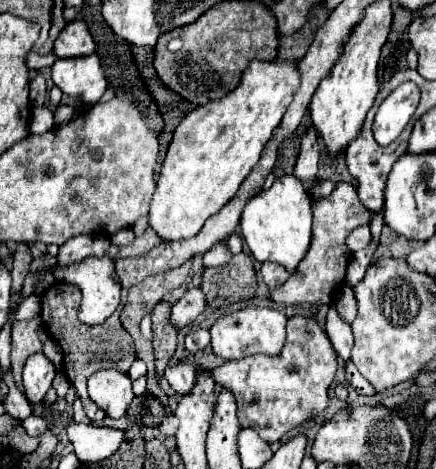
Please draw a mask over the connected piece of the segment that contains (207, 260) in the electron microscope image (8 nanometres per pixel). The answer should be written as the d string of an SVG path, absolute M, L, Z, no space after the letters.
M218 244L218 248L212 248L210 252L204 254L202 258L204 262L204 268L210 268L210 266L226 266L230 262L230 254L226 250L226 244Z

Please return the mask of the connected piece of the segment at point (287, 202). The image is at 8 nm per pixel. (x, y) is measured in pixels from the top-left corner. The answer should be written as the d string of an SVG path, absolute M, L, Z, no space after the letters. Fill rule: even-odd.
M294 176L276 178L268 190L256 194L244 208L240 232L250 254L258 262L274 262L288 268L288 272L294 272L310 246L310 230L312 230L310 206L312 206L310 194L298 178Z

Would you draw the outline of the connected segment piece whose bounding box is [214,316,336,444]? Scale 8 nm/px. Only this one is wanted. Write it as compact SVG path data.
M290 316L286 332L286 344L278 356L254 354L214 368L214 380L230 388L238 400L240 424L254 428L270 444L328 406L326 390L336 374L336 352L312 316Z

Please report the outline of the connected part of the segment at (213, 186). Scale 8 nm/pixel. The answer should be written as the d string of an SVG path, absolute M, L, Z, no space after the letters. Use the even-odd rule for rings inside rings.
M252 60L232 92L192 110L176 126L148 214L150 226L162 240L194 236L238 192L272 132L282 122L298 86L300 68L296 60Z

